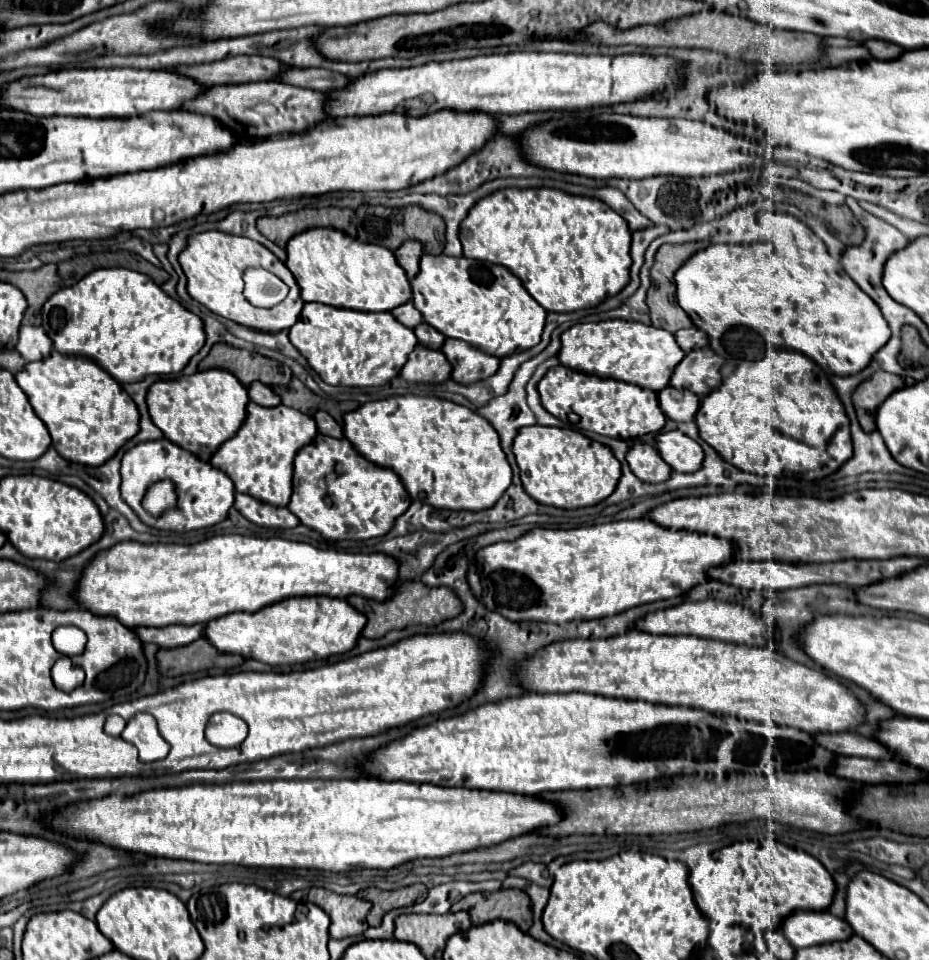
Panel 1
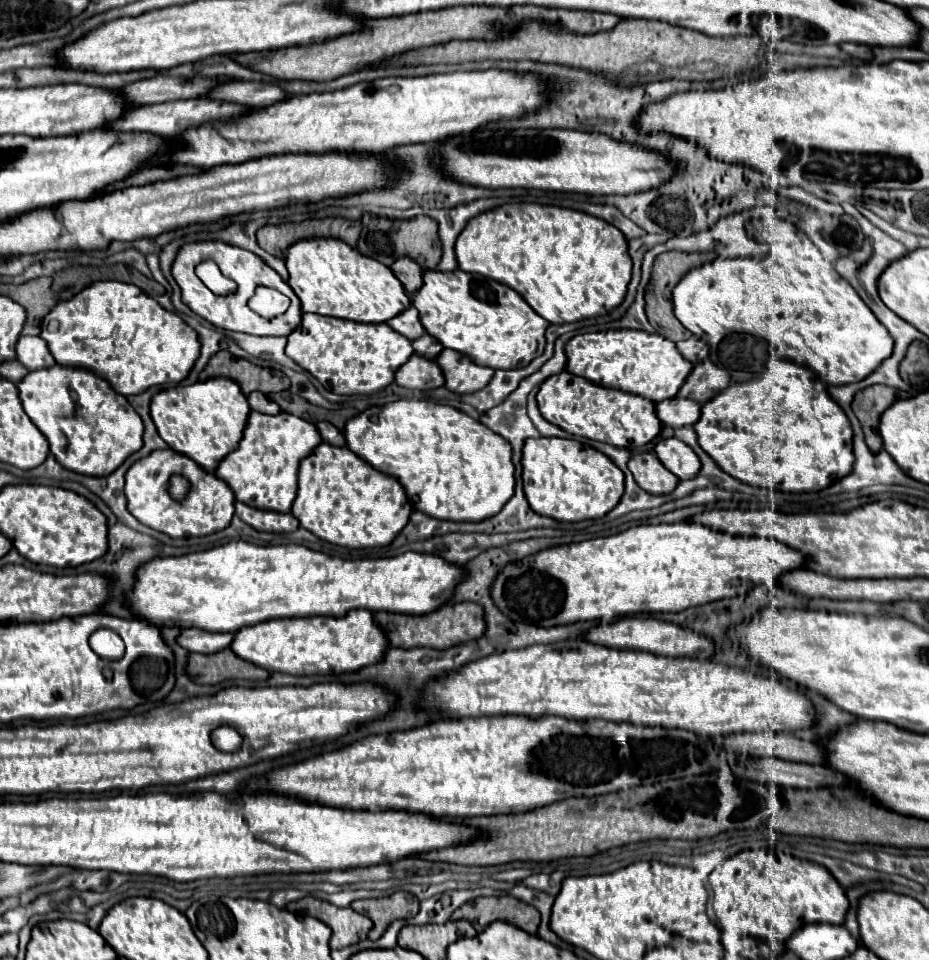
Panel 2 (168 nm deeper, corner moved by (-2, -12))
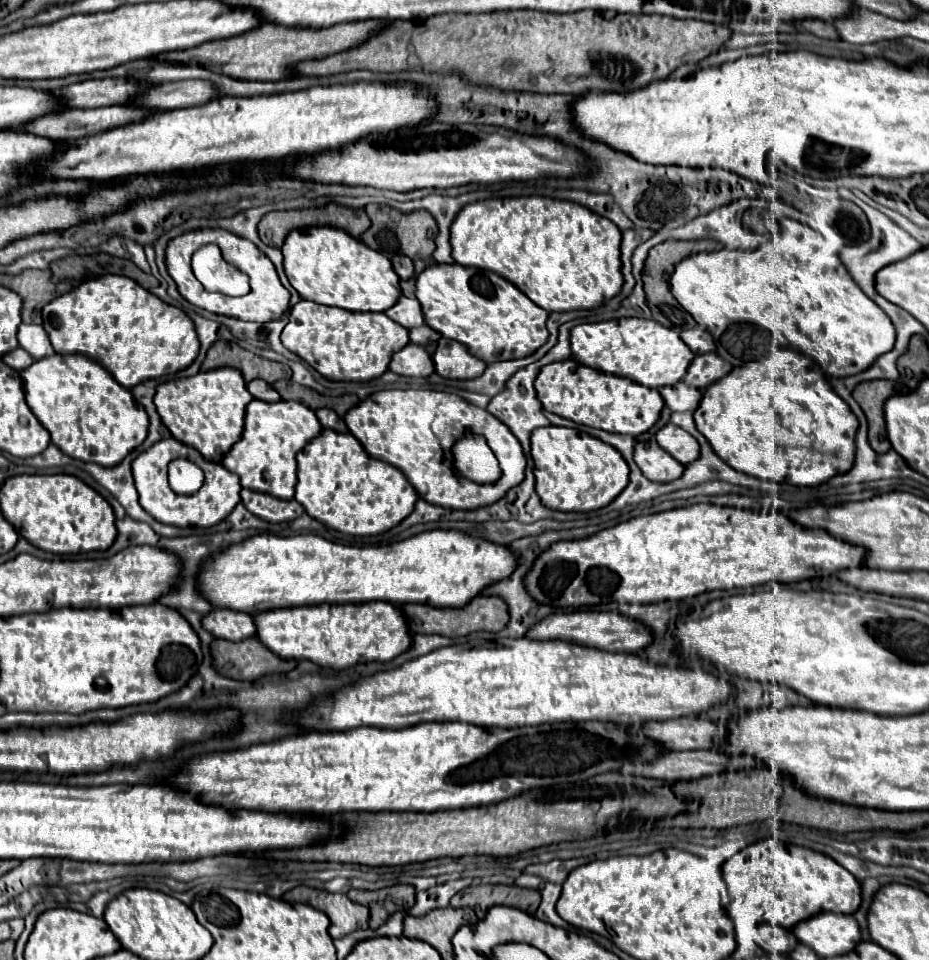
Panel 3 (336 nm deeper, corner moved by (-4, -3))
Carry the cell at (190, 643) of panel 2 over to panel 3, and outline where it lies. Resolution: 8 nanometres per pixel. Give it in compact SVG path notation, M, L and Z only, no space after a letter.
M213 609L201 619L201 625L217 639L227 639L227 641L241 641L255 635L253 617L245 613L237 613L237 611Z

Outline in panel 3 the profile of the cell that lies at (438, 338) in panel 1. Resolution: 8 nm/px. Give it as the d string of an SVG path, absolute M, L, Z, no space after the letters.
M421 325L421 327L417 327L417 329L411 329L411 343L415 343L415 345L423 345L423 347L431 347L431 345L435 345L437 341L439 341L439 333L437 331L433 331L431 327L427 327L427 325Z

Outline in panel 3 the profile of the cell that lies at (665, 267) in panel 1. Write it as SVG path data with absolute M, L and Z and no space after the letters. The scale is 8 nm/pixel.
M665 241L665 243L659 243L655 245L651 251L649 251L649 257L645 261L645 269L643 269L643 283L645 283L645 293L647 293L647 305L653 313L653 319L659 321L661 325L681 333L683 329L689 329L695 325L695 321L677 305L675 297L671 295L669 291L669 279L671 279L671 273L675 269L675 265L679 261L683 261L685 257L693 255L693 253L699 253L699 251L715 251L715 249L721 249L723 245L717 245L715 241Z

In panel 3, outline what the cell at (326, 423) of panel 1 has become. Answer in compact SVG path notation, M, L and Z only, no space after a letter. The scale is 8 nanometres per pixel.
M319 409L315 413L317 413L317 419L323 425L323 429L333 429L333 431L339 431L339 433L347 433L349 431L345 427L345 421L335 411L331 411L331 409Z

